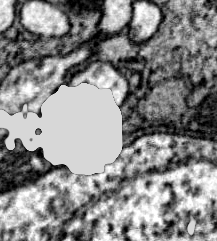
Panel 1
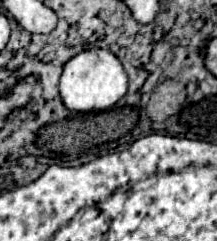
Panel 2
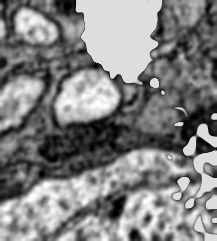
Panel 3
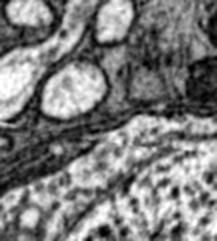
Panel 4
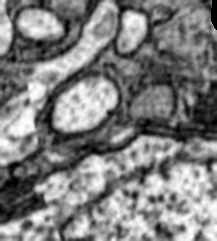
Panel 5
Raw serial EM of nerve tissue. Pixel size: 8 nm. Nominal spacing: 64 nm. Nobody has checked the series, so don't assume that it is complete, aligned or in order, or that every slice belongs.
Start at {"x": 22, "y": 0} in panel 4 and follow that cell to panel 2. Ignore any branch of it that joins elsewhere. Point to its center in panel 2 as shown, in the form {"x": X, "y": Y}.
{"x": 32, "y": 15}

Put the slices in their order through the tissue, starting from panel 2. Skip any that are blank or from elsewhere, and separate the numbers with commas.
2, 3, 1, 5, 4

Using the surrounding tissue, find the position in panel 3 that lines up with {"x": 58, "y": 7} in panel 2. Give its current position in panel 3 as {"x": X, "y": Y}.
{"x": 55, "y": 19}

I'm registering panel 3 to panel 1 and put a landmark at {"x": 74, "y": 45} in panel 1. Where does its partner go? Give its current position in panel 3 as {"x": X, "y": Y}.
{"x": 70, "y": 56}

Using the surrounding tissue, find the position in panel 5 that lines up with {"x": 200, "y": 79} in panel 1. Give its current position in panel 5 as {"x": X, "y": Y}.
{"x": 191, "y": 81}

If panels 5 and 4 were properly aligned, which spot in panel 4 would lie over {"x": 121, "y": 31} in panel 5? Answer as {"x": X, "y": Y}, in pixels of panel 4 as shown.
{"x": 105, "y": 11}

